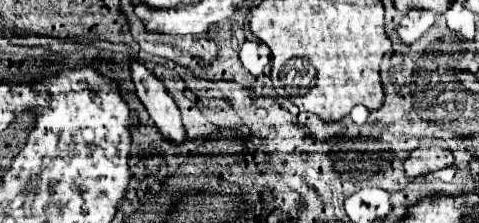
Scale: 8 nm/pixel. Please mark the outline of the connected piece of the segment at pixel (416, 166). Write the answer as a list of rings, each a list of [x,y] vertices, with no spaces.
[[[443,148],[415,150],[403,164],[407,176],[433,174],[447,166],[453,166],[453,154],[451,154],[451,150],[443,150]]]

